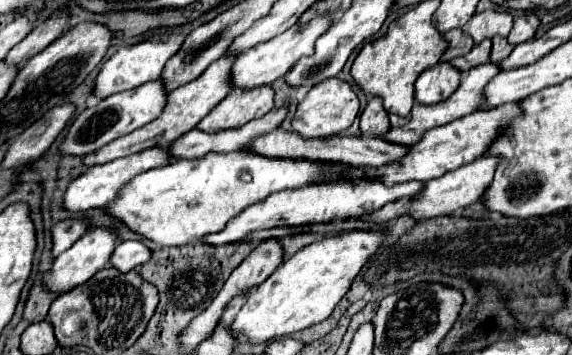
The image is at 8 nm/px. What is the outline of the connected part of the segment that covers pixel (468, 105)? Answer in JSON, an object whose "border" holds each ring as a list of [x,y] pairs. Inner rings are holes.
{"border":[[[485,63],[485,65],[477,65],[477,67],[469,69],[469,73],[465,75],[465,79],[461,81],[461,85],[457,87],[457,91],[455,91],[449,99],[445,99],[445,101],[437,103],[437,105],[421,105],[421,103],[415,103],[413,109],[411,109],[411,119],[409,119],[409,123],[403,125],[403,127],[391,127],[383,139],[389,141],[389,143],[397,143],[397,145],[411,145],[413,141],[419,141],[419,139],[421,139],[421,133],[425,133],[425,131],[429,131],[429,129],[433,129],[433,127],[451,123],[451,121],[455,121],[455,119],[459,119],[459,117],[463,117],[463,115],[469,115],[469,113],[481,109],[481,105],[483,105],[483,101],[485,101],[485,99],[483,99],[483,87],[485,87],[485,85],[491,81],[491,77],[495,77],[497,73],[499,73],[499,69],[497,69],[495,63]]]}

